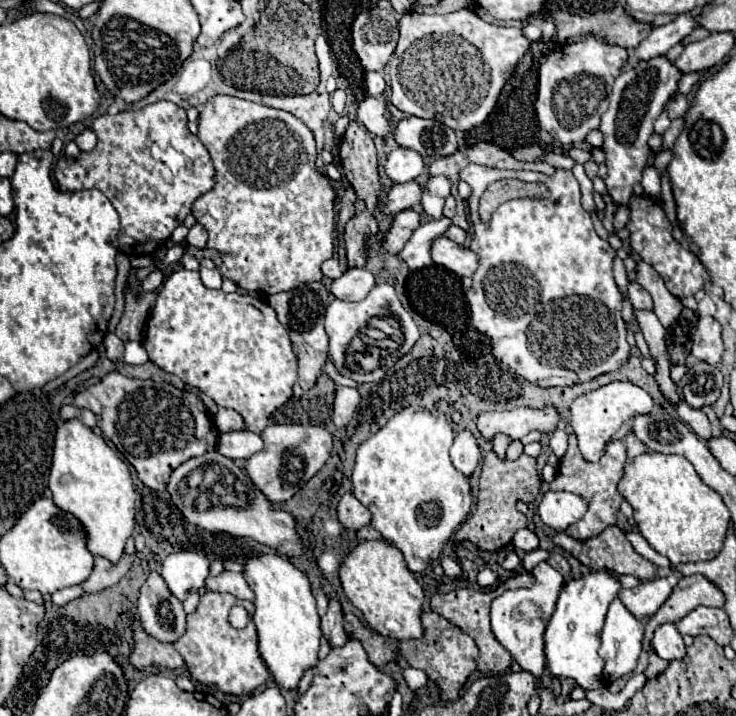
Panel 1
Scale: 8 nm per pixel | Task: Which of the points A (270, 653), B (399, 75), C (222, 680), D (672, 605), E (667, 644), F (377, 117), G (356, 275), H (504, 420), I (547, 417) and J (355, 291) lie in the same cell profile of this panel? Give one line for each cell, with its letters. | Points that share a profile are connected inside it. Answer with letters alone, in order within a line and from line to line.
A
B
C
D
E
F
G J
H I

